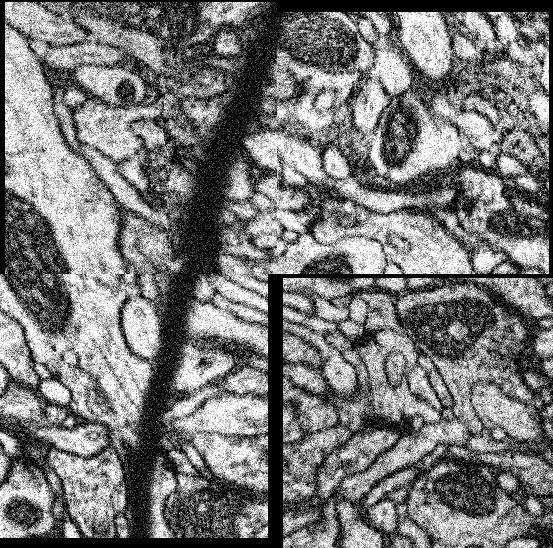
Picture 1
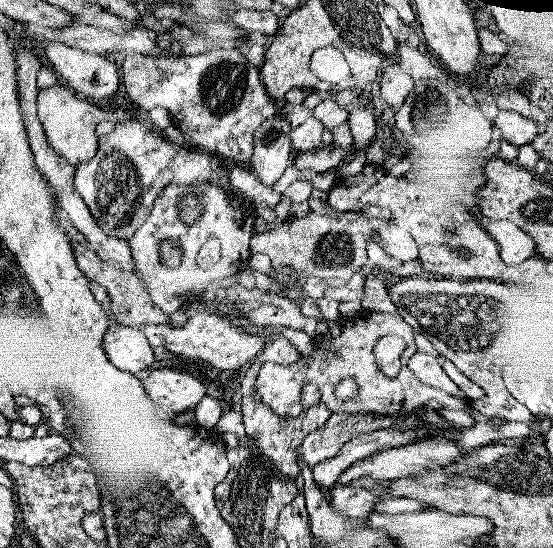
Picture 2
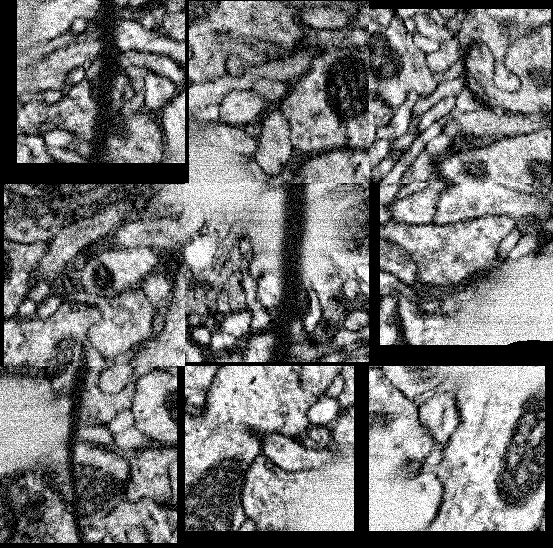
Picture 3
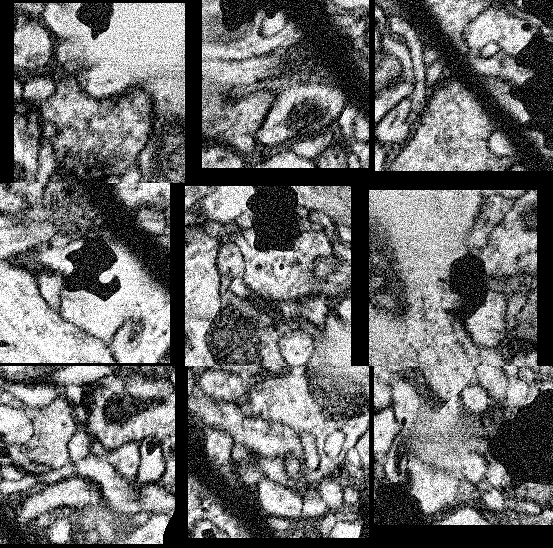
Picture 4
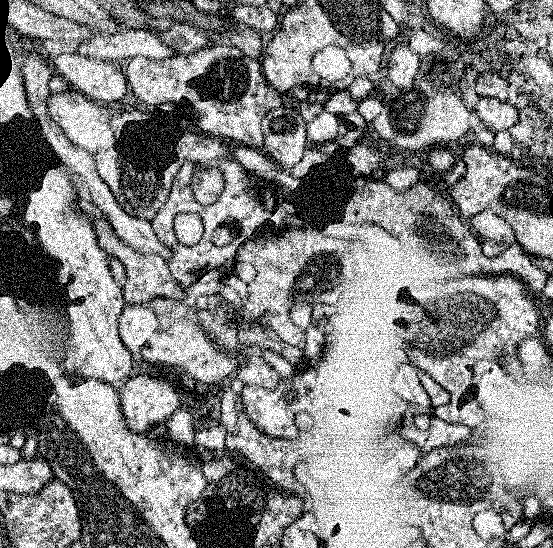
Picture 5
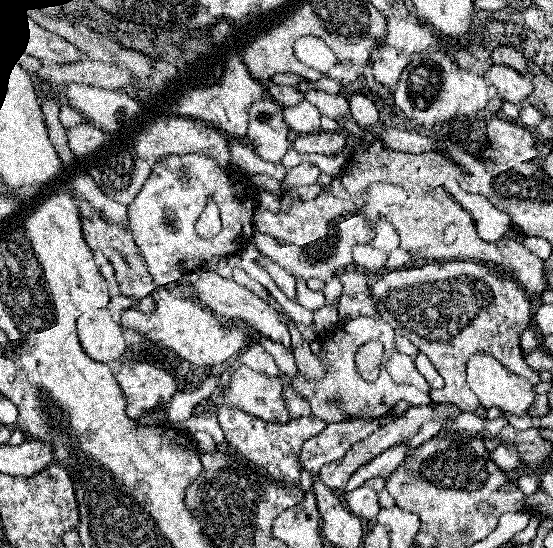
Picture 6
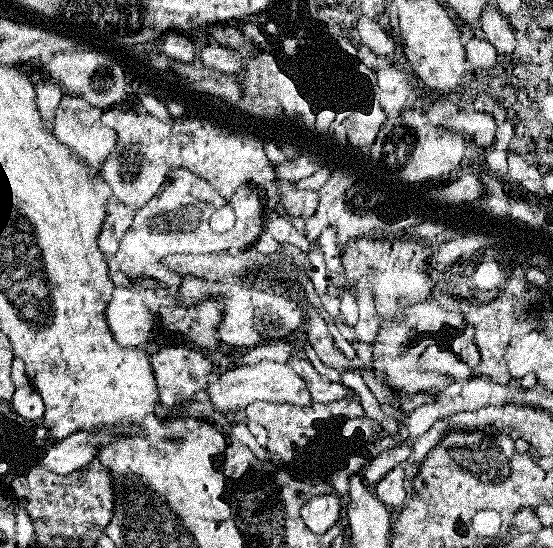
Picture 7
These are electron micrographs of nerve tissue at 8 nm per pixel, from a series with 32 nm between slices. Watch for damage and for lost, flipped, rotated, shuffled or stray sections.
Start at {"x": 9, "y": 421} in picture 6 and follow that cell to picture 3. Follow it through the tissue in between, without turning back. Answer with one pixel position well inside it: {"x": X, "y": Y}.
{"x": 326, "y": 409}

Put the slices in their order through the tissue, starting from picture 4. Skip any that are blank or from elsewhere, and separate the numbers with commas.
4, 7, 3, 1, 6, 2, 5

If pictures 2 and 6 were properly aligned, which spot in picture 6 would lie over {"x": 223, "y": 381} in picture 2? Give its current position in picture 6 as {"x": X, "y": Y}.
{"x": 195, "y": 377}

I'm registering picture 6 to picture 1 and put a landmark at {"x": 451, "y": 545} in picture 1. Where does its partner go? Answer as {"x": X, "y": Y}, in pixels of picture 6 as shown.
{"x": 439, "y": 525}

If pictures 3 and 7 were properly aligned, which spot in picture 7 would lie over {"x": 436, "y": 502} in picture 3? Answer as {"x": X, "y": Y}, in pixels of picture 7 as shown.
{"x": 113, "y": 321}

